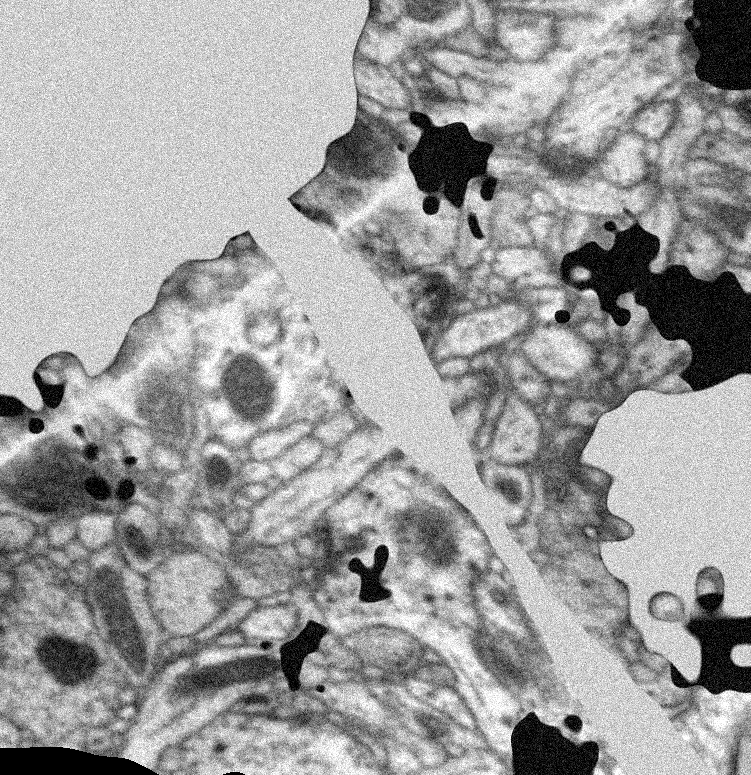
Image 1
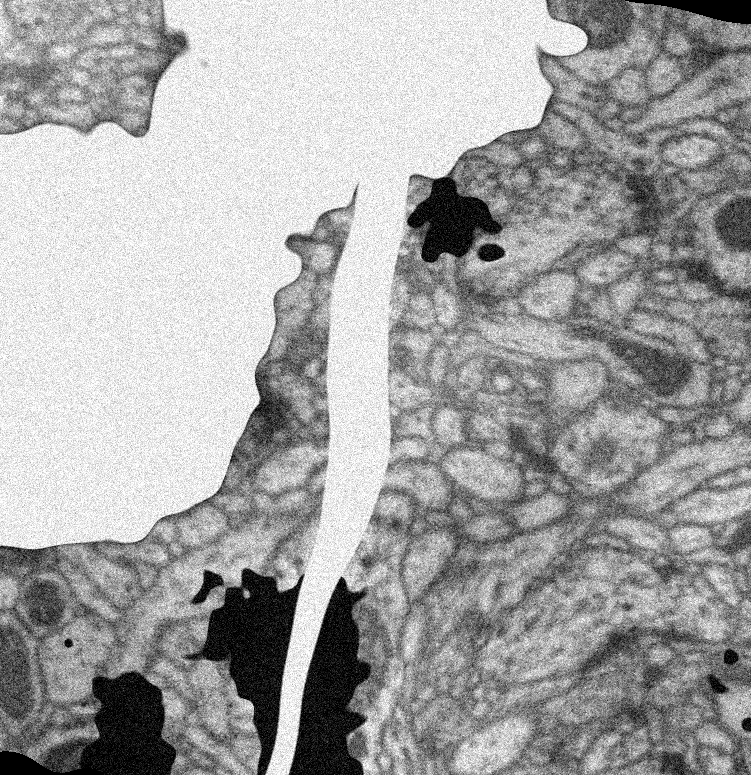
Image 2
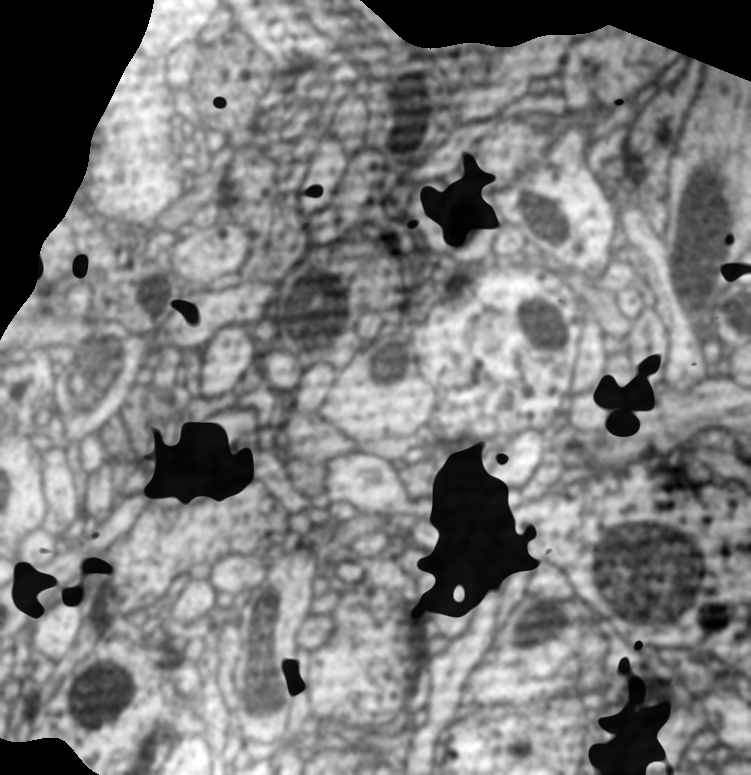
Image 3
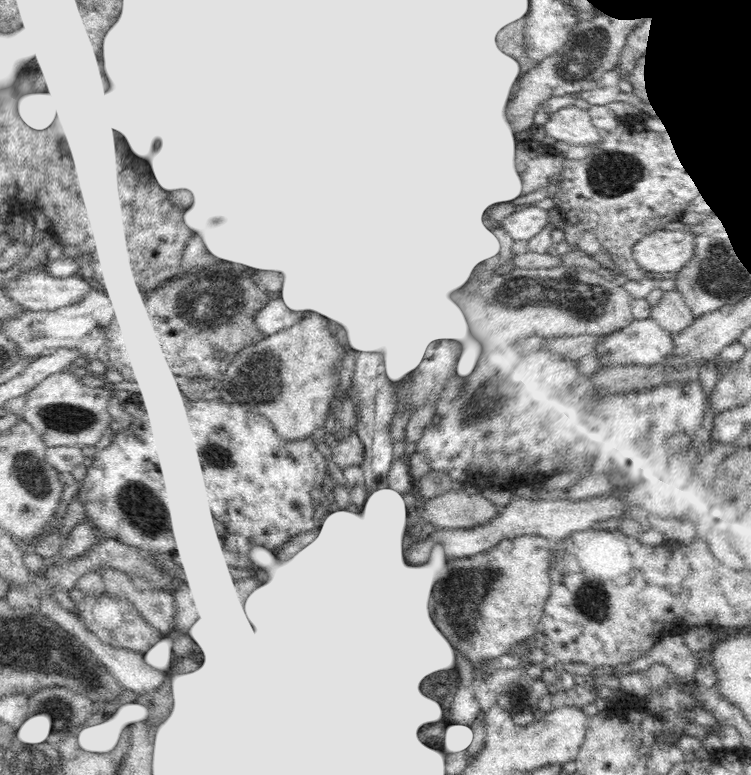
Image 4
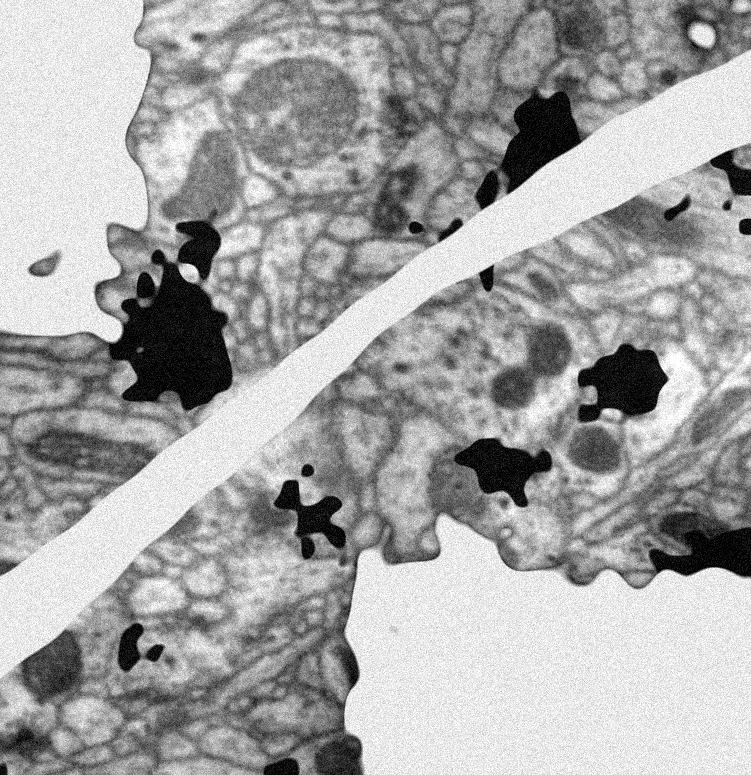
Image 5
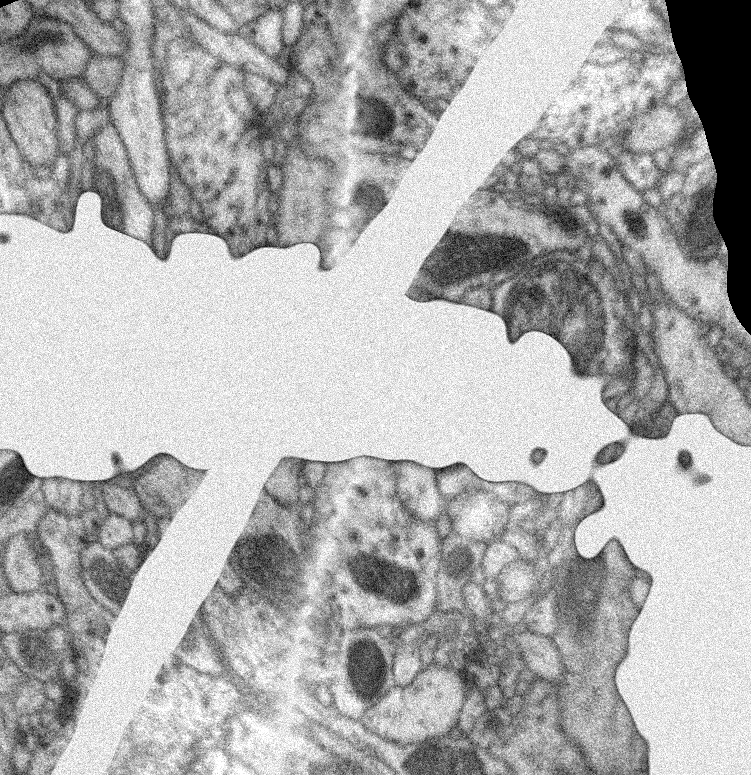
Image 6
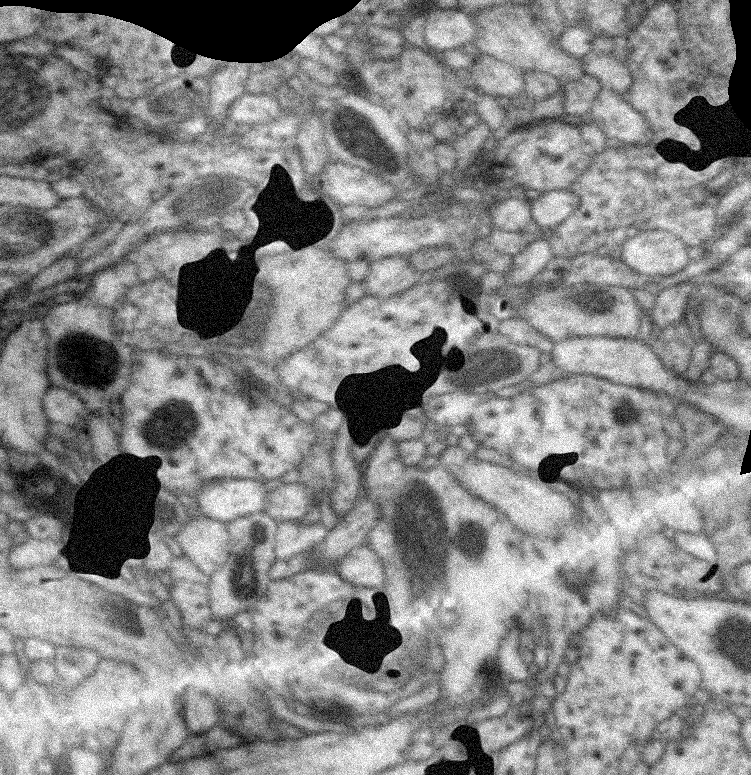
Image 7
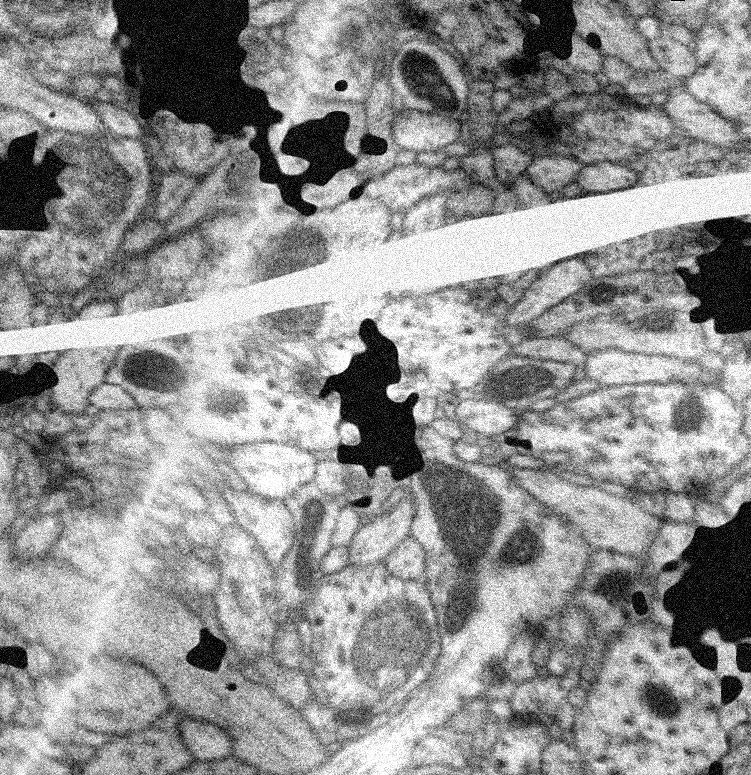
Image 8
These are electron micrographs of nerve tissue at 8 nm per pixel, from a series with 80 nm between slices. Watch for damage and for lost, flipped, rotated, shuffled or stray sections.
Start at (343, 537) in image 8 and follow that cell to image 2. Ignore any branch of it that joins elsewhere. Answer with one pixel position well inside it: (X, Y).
(289, 502)

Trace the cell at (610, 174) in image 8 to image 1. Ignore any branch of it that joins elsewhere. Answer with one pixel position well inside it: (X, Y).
(652, 122)

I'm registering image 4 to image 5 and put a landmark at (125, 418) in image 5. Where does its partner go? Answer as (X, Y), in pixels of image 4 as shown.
(531, 335)

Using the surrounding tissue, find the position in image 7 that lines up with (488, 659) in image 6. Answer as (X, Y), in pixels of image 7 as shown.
(52, 501)

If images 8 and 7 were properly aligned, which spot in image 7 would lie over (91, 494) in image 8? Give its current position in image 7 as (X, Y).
(64, 523)

